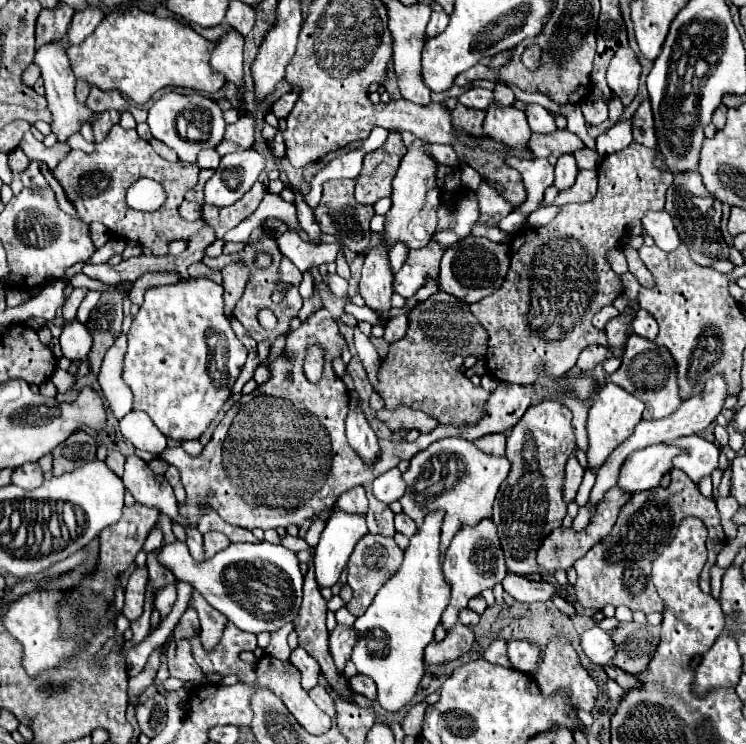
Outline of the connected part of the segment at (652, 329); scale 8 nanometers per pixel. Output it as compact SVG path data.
M638 308L636 316L632 320L632 328L634 328L634 332L638 336L648 338L648 340L654 340L656 334L658 334L658 324L656 324L654 316L648 310L644 310L644 308Z

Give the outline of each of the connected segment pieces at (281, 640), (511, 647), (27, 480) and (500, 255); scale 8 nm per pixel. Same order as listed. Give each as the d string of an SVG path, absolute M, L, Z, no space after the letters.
M284 624L284 628L280 628L278 632L274 632L274 634L272 634L272 640L270 640L268 648L266 648L266 652L268 652L270 656L274 656L274 658L288 660L290 654L292 654L292 650L288 648L286 638L288 638L288 634L290 634L292 630L294 630L292 624Z
M512 640L506 644L508 646L508 660L512 662L512 666L520 672L532 672L538 664L538 656L540 650L524 640Z
M28 462L28 464L22 464L20 468L16 468L12 472L12 484L14 486L20 486L24 490L34 490L42 484L44 480L44 472L40 470L40 464L38 462Z
M466 236L460 242L446 248L442 256L440 274L438 274L440 290L458 296L466 304L472 304L496 292L502 286L508 268L510 268L510 250L506 244L494 244L488 238Z

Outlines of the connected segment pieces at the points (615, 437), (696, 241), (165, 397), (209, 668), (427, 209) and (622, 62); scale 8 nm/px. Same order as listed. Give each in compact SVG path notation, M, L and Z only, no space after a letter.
M608 382L604 384L604 388L594 396L594 404L590 406L590 414L588 414L588 466L590 468L600 468L604 464L604 460L608 458L608 454L620 446L636 428L636 424L642 420L642 412L644 412L644 402L638 400L636 396L632 396L630 392L626 392L624 388Z
M684 172L684 174L674 176L674 182L666 194L666 210L672 214L674 226L680 238L688 244L690 256L696 264L712 266L718 260L728 260L730 246L724 242L722 232L720 232L722 202L706 192L698 172Z
M190 278L186 282L178 282L178 284L172 284L172 286L154 286L154 288L150 288L146 292L144 304L140 306L140 310L138 310L138 314L136 314L132 326L130 326L130 332L128 332L128 350L126 350L126 356L124 356L122 378L130 386L130 390L134 394L134 410L146 412L164 436L180 442L180 440L186 440L186 438L198 438L208 428L208 424L214 420L214 416L218 414L218 410L226 402L226 398L228 398L228 394L230 394L230 390L232 390L244 362L246 362L246 348L236 338L228 318L224 316L224 288L220 284L208 280L208 278Z
M228 622L224 636L222 636L222 640L214 652L208 654L202 648L198 636L192 638L190 644L192 644L194 658L196 658L196 662L204 674L210 674L210 672L220 672L224 676L226 674L238 674L240 682L256 683L256 664L246 664L238 658L240 652L256 650L257 637L254 634L238 630L232 622Z
M414 140L402 162L400 168L392 180L394 192L392 192L392 208L386 214L386 232L384 232L384 240L394 246L398 240L406 242L408 248L416 250L416 248L424 248L428 246L428 242L432 240L434 232L436 232L436 208L440 204L440 190L436 184L436 170L438 170L438 162L432 154L426 152L428 142L424 140Z
M620 48L614 58L610 60L606 78L608 78L608 86L610 90L622 100L622 104L630 104L632 98L638 92L638 78L640 78L640 62L636 58L636 54L632 52L632 48Z

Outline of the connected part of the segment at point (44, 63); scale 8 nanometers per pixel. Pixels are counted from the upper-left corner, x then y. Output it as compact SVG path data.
M60 42L56 44L46 44L44 48L38 48L36 54L34 54L34 60L32 60L38 68L40 68L40 74L42 74L42 80L44 80L44 88L46 88L46 98L48 98L48 108L50 112L54 114L54 122L50 124L54 134L58 136L58 142L66 142L66 138L74 132L80 130L80 124L82 122L90 122L92 120L92 110L88 110L86 106L80 106L76 104L76 98L74 98L74 84L76 84L76 78L70 70L70 62L68 62L68 56L64 52L64 46Z

